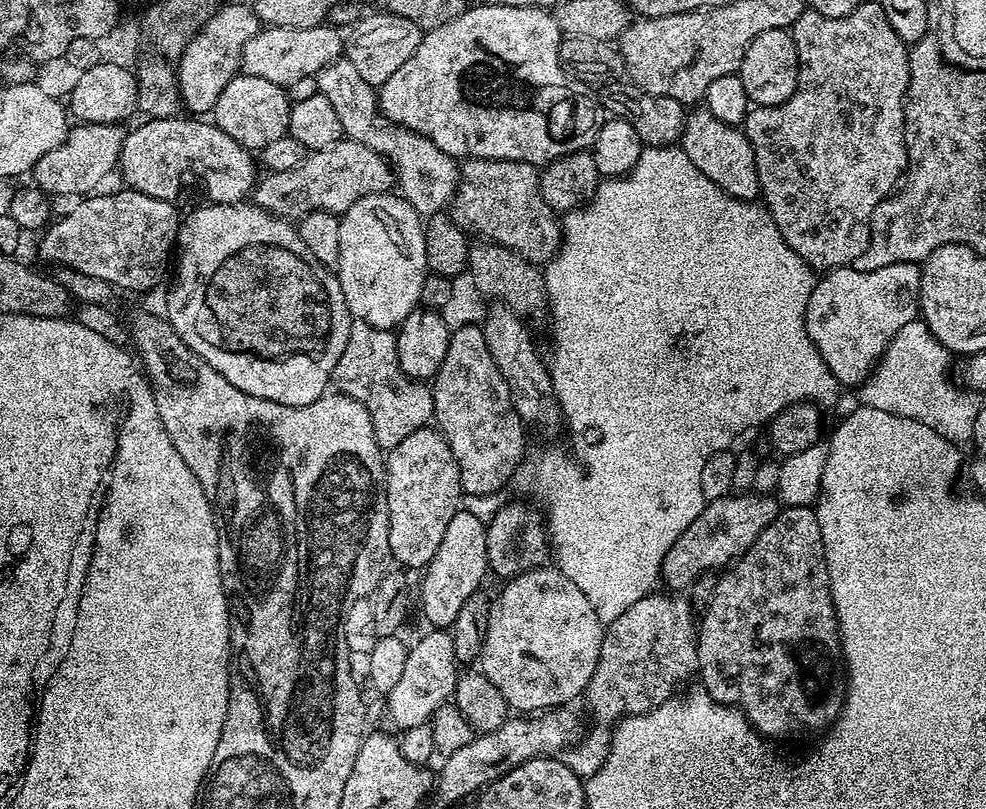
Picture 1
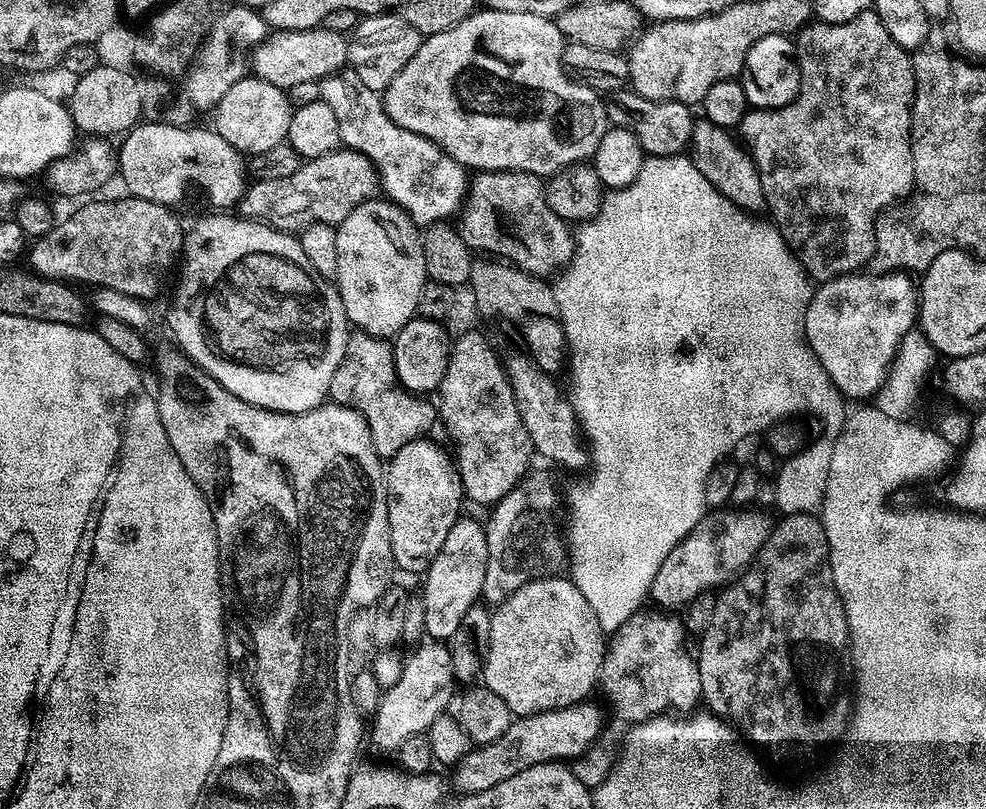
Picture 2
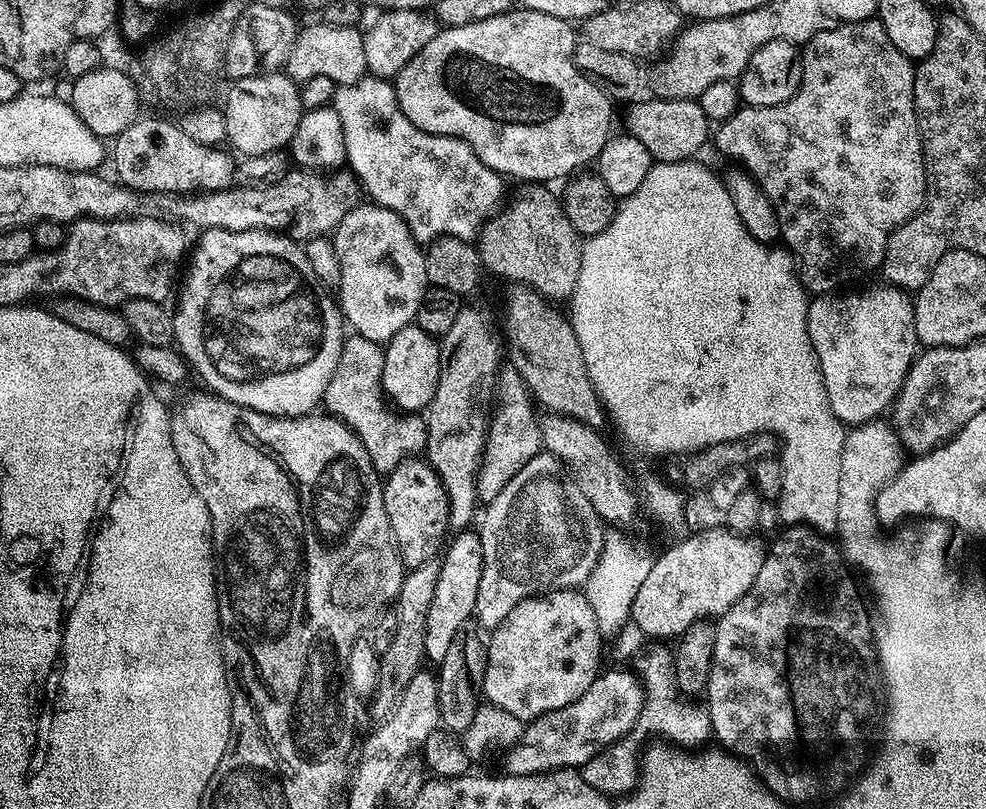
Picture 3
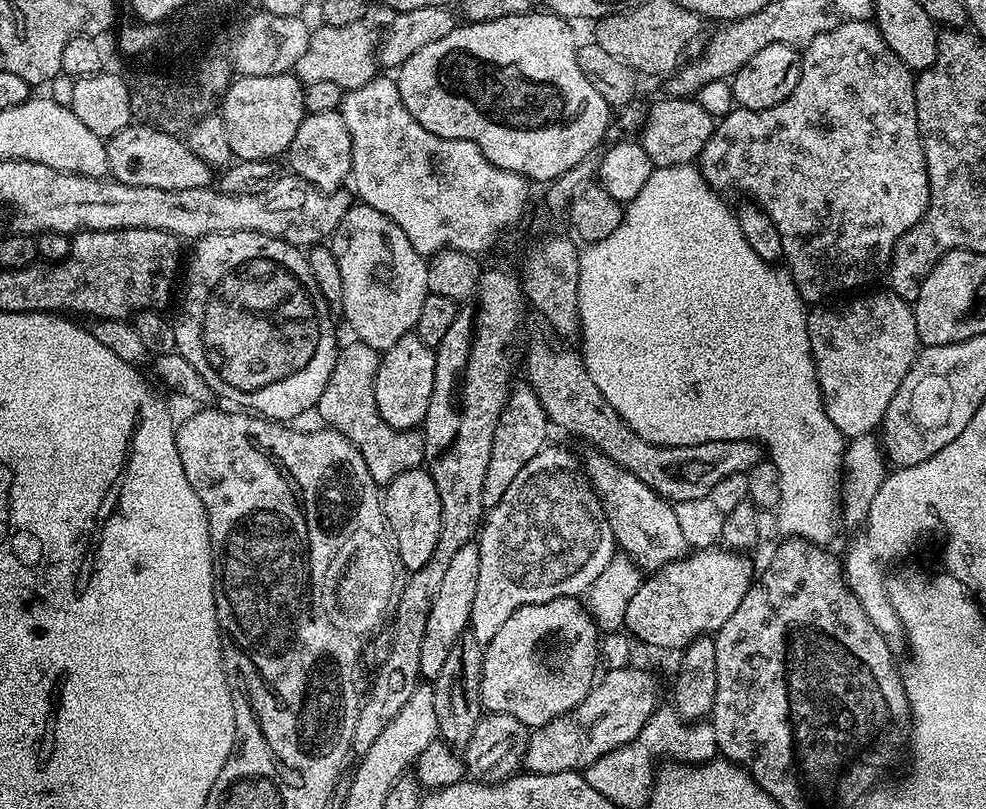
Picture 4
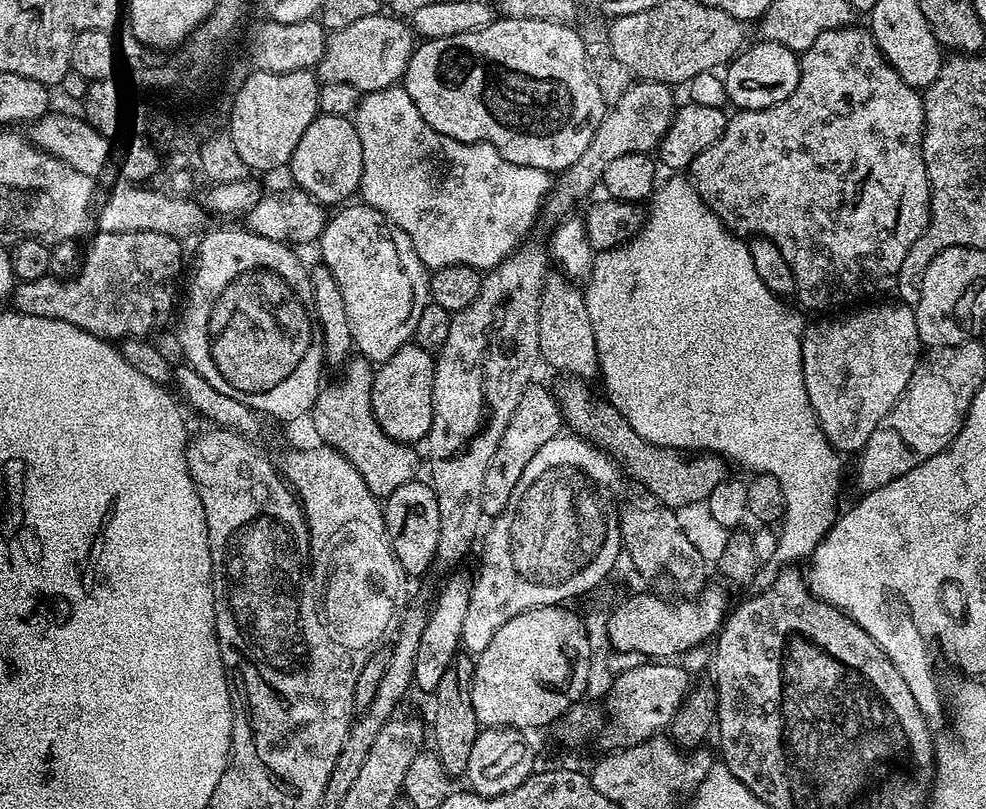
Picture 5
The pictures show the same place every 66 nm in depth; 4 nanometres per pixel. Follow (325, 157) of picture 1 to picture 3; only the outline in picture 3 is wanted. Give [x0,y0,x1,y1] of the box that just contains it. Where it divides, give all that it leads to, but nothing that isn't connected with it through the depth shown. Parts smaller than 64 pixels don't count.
[176,170,362,242]

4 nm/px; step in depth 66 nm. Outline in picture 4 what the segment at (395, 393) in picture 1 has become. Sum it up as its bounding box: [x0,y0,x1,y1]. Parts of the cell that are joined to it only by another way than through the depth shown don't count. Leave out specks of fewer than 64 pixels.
[315,342,424,486]

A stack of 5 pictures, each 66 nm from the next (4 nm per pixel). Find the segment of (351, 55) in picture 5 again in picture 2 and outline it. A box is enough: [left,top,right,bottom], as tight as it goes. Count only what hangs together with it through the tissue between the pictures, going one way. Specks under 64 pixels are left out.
[254,26,350,90]

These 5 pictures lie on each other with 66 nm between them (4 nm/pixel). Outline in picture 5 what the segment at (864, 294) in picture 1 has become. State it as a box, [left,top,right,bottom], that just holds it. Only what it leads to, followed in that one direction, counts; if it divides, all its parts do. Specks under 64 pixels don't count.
[801,302,922,454]

